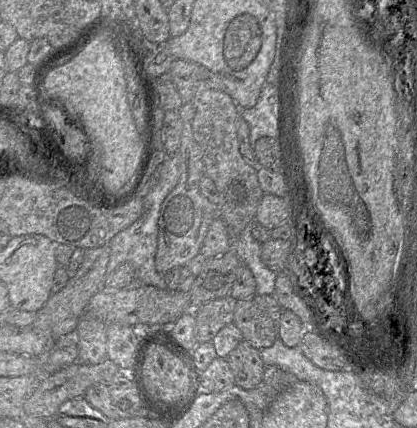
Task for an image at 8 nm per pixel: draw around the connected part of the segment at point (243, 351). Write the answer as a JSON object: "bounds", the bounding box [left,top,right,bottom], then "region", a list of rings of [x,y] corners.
{"bounds":[227,340,265,389],"region":[[[242,340],[227,356],[235,378],[235,384],[243,389],[256,388],[264,375],[265,364],[260,350]]]}

